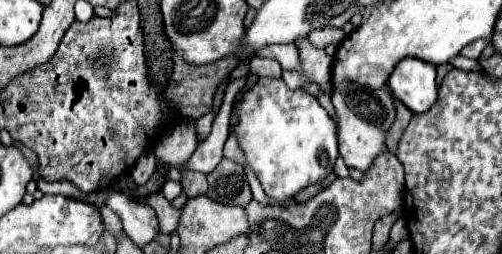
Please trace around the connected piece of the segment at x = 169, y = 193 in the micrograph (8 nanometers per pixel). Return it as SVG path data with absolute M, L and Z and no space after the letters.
M168 179L168 183L164 183L164 187L162 187L162 195L164 195L168 201L174 201L176 197L180 197L180 193L182 193L182 187L180 187L178 181L170 181L170 179Z

